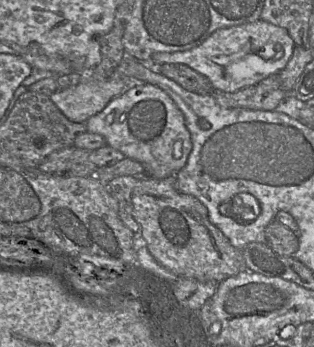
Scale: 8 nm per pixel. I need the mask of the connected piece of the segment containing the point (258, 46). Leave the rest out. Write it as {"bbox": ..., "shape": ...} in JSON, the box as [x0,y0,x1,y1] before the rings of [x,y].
{"bbox":[147,19,295,93],"shape":[[[259,19],[218,29],[190,50],[155,53],[147,63],[187,65],[205,76],[216,91],[232,93],[253,86],[270,75],[279,74],[287,65],[294,47],[295,44],[286,29]]]}

